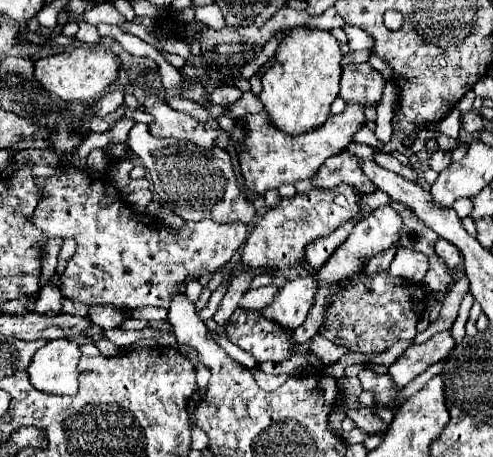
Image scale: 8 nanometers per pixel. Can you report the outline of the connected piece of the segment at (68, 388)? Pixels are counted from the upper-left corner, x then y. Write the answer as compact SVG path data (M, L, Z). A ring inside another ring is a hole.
M50 340L46 346L42 346L30 366L28 366L28 376L34 388L50 394L76 394L78 392L78 360L80 360L80 344L74 340Z

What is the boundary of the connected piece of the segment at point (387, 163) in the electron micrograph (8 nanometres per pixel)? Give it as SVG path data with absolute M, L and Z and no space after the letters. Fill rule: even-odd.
M376 150L376 152L374 152L374 162L380 164L380 166L384 166L384 168L388 168L388 170L394 170L394 172L402 174L406 180L416 182L416 172L410 170L408 166L404 166L394 154L390 154L390 152L386 152L386 150Z

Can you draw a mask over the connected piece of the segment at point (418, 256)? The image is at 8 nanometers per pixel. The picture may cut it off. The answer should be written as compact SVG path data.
M402 246L396 250L396 256L388 268L388 272L394 278L404 278L416 284L424 278L426 270L428 270L428 258L418 250L402 248Z

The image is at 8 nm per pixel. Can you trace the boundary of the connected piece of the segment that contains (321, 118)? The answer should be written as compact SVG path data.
M292 28L286 32L284 42L276 48L274 58L276 62L262 76L262 92L258 96L270 124L290 136L306 134L324 126L332 114L330 106L340 88L342 52L338 40L326 30Z

